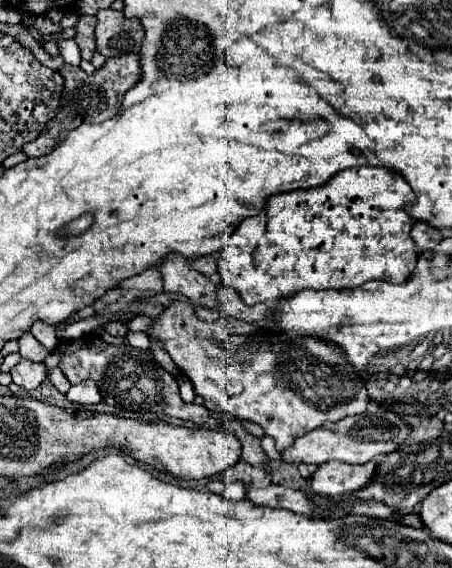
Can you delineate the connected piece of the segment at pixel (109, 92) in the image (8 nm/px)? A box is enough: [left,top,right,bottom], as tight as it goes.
[22,54,142,158]

